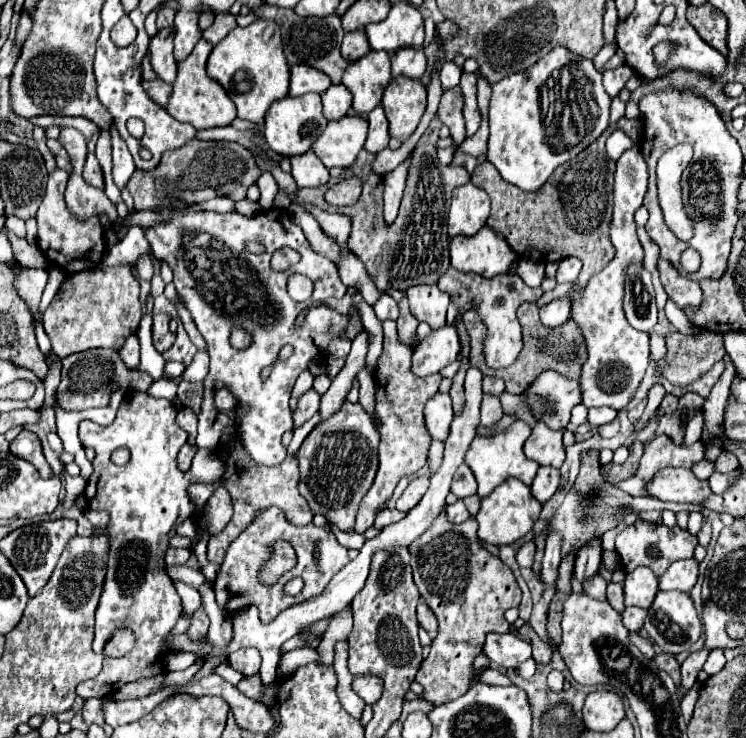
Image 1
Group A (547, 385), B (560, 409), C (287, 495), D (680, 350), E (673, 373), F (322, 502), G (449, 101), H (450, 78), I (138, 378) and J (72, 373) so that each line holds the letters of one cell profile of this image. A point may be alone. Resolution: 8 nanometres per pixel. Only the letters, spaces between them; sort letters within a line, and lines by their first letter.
A B
C
D E
F
G
H
I J

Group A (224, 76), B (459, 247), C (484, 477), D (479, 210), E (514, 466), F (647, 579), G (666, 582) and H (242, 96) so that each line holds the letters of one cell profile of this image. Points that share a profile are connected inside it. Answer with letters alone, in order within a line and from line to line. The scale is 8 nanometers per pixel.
A H
B
C E
D
F
G

